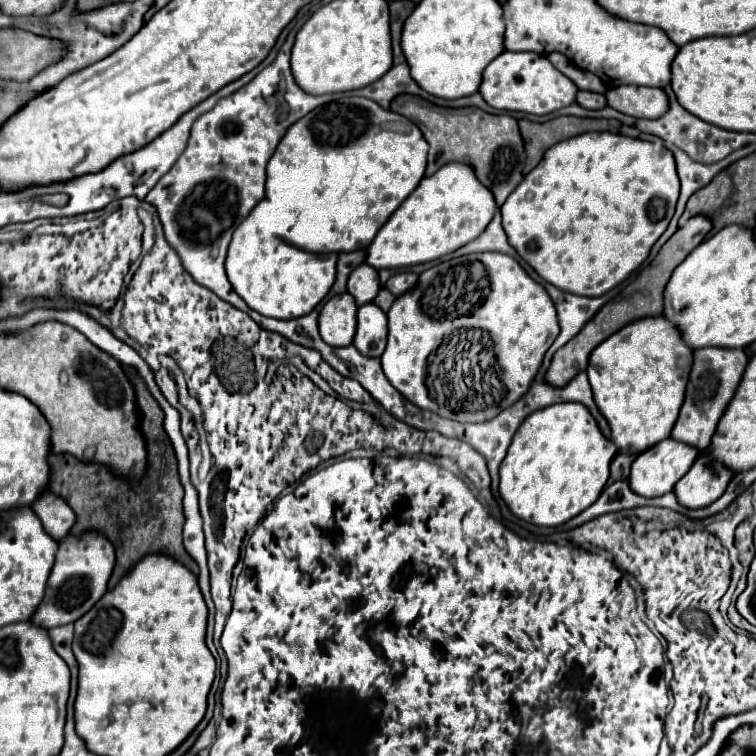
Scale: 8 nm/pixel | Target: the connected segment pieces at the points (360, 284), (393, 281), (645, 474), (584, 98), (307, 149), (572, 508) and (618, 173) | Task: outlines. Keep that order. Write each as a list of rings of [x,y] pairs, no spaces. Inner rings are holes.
[[[369,264],[357,266],[351,272],[349,282],[347,282],[347,292],[355,298],[357,306],[373,302],[375,296],[377,296],[377,292],[379,292],[379,288],[381,288],[381,284],[379,284],[377,270],[371,268]]]
[[[401,272],[401,274],[395,274],[395,276],[391,276],[387,280],[387,290],[393,292],[395,296],[401,296],[407,290],[411,290],[415,284],[417,284],[417,274],[413,274],[413,272]]]
[[[673,438],[661,440],[661,444],[655,444],[653,448],[641,452],[641,456],[635,458],[635,462],[631,466],[631,476],[629,476],[631,490],[641,496],[647,496],[647,498],[655,498],[665,492],[671,492],[673,486],[689,472],[691,464],[695,462],[697,456],[699,456],[699,452],[689,444],[681,444],[679,440],[673,440]]]
[[[583,90],[577,92],[575,102],[577,102],[579,106],[583,106],[583,108],[589,108],[589,110],[599,110],[599,108],[605,108],[605,106],[607,106],[603,94],[597,94],[597,92],[583,92]]]
[[[341,96],[297,120],[281,138],[267,164],[264,198],[245,218],[251,220],[253,230],[279,236],[287,244],[313,254],[367,248],[379,228],[417,188],[427,166],[429,144],[419,128],[409,118],[389,112],[369,98]]]
[[[579,402],[553,404],[527,416],[525,422],[515,432],[509,452],[499,470],[501,476],[499,494],[515,516],[537,526],[559,526],[571,520],[573,516],[581,514],[599,498],[603,486],[607,484],[609,464],[615,454],[617,446],[601,434],[589,410],[585,410]]]
[[[587,132],[581,136],[573,136],[569,140],[563,140],[549,148],[543,156],[543,160],[523,178],[523,182],[509,194],[505,204],[501,206],[503,214],[503,230],[509,238],[509,244],[517,250],[517,254],[549,284],[553,284],[559,290],[565,290],[575,296],[589,296],[597,298],[615,286],[619,286],[623,280],[627,280],[649,256],[653,244],[659,240],[659,236],[667,230],[673,214],[675,214],[675,204],[679,198],[679,178],[675,170],[675,158],[665,146],[657,146],[653,142],[621,136],[621,134],[611,134],[611,132]]]

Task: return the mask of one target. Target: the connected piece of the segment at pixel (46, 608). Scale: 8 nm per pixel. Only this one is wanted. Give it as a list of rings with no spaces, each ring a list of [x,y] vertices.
[[[89,532],[81,538],[67,536],[65,540],[61,540],[55,566],[47,582],[45,598],[39,604],[37,612],[33,614],[31,622],[49,630],[79,620],[107,592],[107,582],[113,572],[113,566],[115,566],[115,550],[103,534]]]

